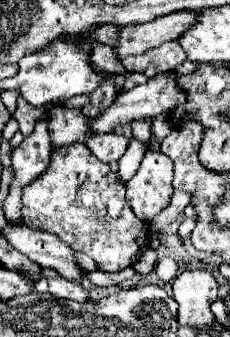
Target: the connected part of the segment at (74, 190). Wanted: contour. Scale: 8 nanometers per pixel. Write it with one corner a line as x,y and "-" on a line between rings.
70,144
70,146
66,146
66,148
60,148
60,150
54,150
54,152
52,152
52,162
50,162
48,170
46,170
42,176
38,176
32,184
28,184
28,186
24,188
24,192
22,192
22,222
24,222
26,226
30,226
30,228
42,228
42,230
48,230
48,232
56,234
56,236
58,236
64,244
68,244
72,250
78,250
78,252
88,254
88,256
96,262
96,268
102,270
102,272
120,272
120,270
124,270
124,268
130,268
130,266
132,266
132,260
134,260
140,252
144,252
146,248
150,248
150,240
152,240
150,226
148,226
144,220
140,220
140,218
132,212
132,208
128,206
128,202
126,202
126,188
124,188
122,180
118,178
118,174
112,172
112,170
108,168
108,164
100,162
100,160
86,148
86,144

